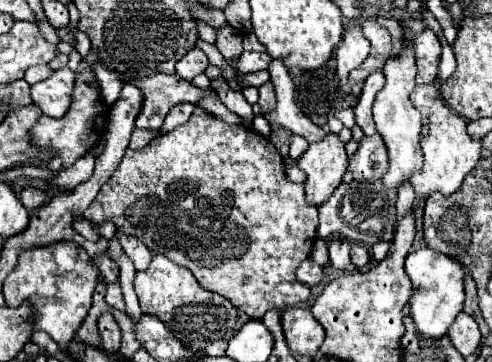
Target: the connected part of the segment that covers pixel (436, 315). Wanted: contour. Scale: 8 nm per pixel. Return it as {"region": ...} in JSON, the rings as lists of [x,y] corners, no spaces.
{"region":[[[422,247],[406,257],[406,273],[412,281],[412,291],[414,291],[410,299],[412,319],[424,339],[436,341],[442,335],[446,335],[450,323],[454,323],[456,315],[464,307],[464,275],[466,275],[464,267],[456,259],[440,251]]]}

